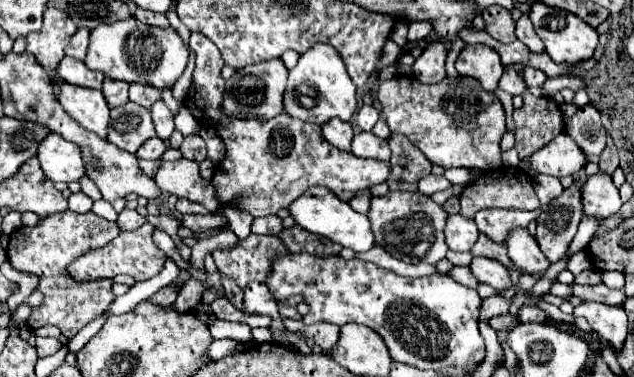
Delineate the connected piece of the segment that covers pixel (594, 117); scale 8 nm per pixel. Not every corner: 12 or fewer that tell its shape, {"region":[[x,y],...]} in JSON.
{"region":[[578,107],[566,133],[584,153],[602,153],[606,129],[598,109]]}

